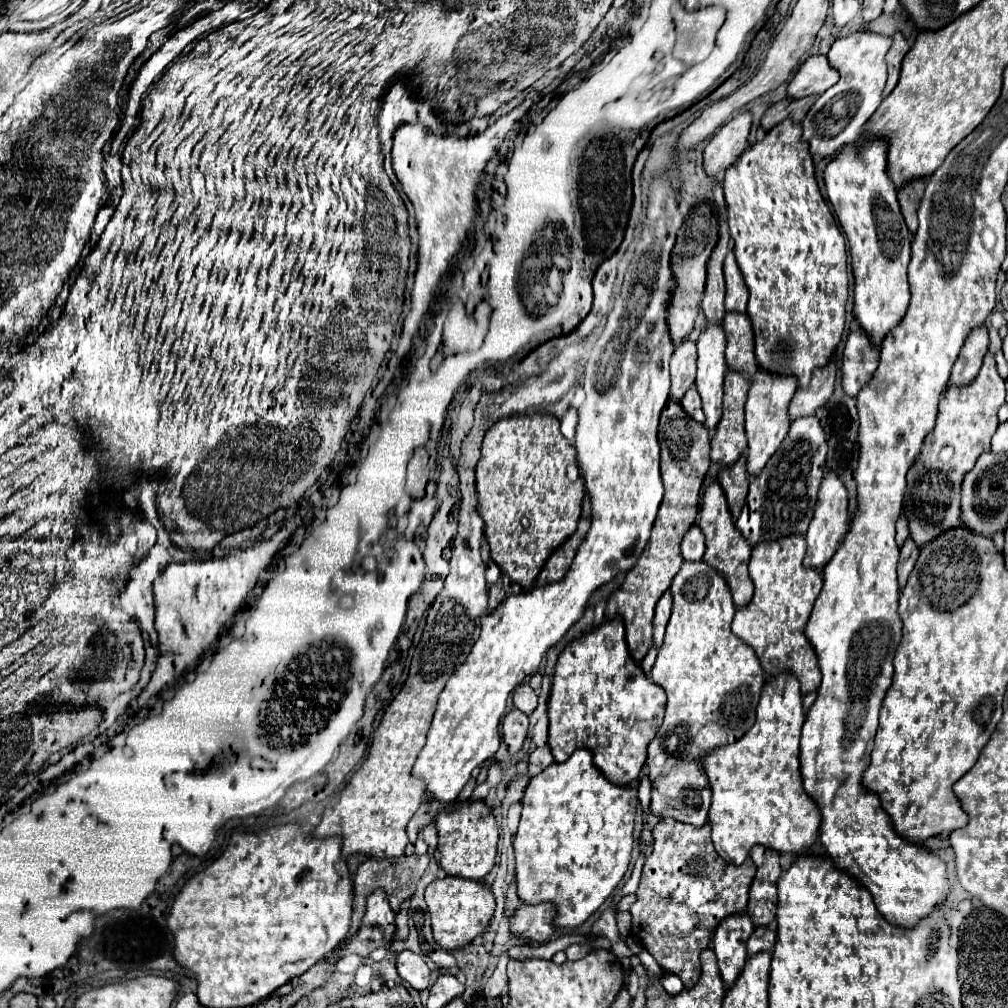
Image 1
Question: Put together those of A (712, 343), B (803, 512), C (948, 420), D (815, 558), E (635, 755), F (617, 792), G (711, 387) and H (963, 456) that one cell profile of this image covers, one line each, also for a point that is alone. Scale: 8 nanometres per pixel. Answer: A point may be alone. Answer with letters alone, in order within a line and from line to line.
A G
B
C H
D
E
F

